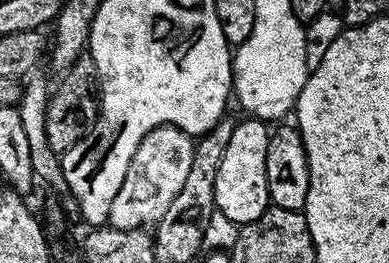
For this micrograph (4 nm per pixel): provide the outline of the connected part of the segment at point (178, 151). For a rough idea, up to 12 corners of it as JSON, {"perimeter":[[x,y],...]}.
{"perimeter":[[159,126],[110,204],[119,230],[155,227],[190,172],[193,135]]}

